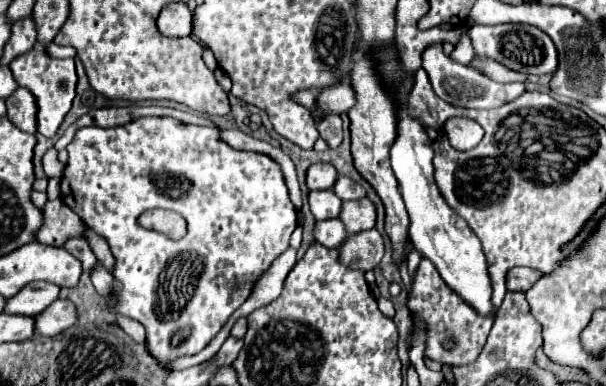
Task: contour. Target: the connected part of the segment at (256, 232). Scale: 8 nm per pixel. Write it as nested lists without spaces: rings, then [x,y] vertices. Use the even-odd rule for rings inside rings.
[[[140,117],[140,119],[136,119],[136,123],[128,123],[128,125],[112,127],[112,129],[102,129],[102,127],[78,129],[72,143],[66,147],[66,151],[68,151],[68,165],[66,165],[62,181],[60,181],[60,197],[82,219],[82,223],[86,223],[98,235],[104,235],[104,239],[110,245],[110,251],[116,259],[114,269],[112,269],[112,277],[114,277],[116,285],[114,285],[114,291],[110,293],[108,311],[112,315],[124,315],[124,317],[136,319],[138,323],[142,323],[146,327],[146,341],[150,345],[150,351],[158,359],[160,367],[164,367],[164,369],[166,369],[166,363],[176,357],[194,355],[194,353],[202,351],[214,339],[214,335],[224,327],[228,317],[248,299],[248,295],[254,289],[254,283],[290,247],[290,235],[296,229],[298,217],[296,217],[296,207],[288,199],[288,187],[284,183],[280,165],[276,161],[268,159],[268,155],[252,153],[252,151],[236,151],[234,147],[228,147],[228,143],[224,143],[220,139],[220,131],[214,127],[186,125],[172,117]],[[156,207],[172,209],[172,211],[180,213],[188,223],[188,233],[182,239],[172,241],[158,231],[144,229],[138,223],[138,217],[146,209],[156,209]]]

